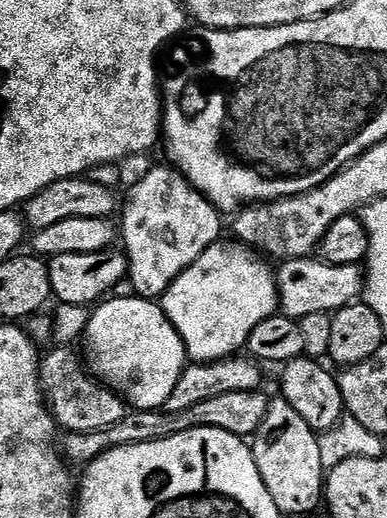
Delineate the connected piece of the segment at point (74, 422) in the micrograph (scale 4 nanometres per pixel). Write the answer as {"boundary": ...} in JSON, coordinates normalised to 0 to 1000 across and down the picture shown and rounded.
{"boundary":[[[152,666],[109,687],[101,705],[101,741],[111,745],[111,766],[132,799],[142,803],[145,819],[155,826],[186,832],[248,832],[271,828],[271,820],[302,820],[313,805],[323,805],[333,792],[326,778],[297,761],[295,753],[269,747],[233,716],[217,695],[183,680],[173,666]]]}

